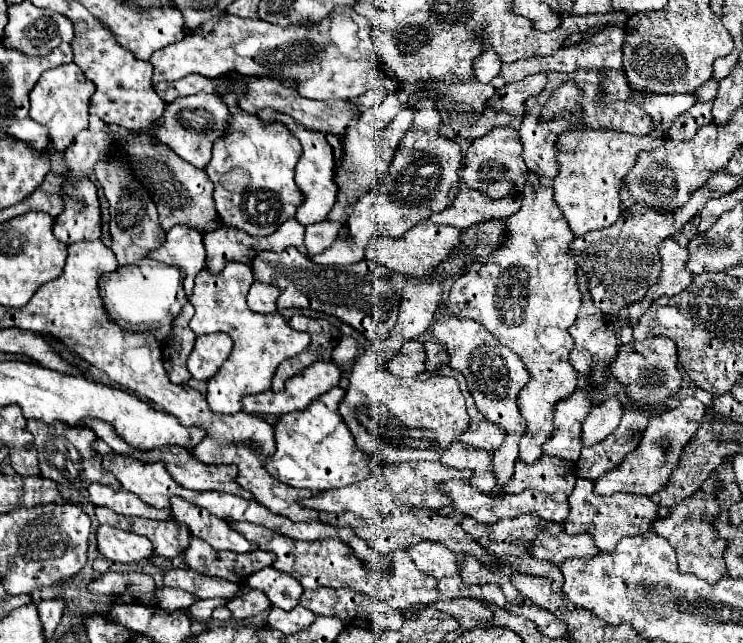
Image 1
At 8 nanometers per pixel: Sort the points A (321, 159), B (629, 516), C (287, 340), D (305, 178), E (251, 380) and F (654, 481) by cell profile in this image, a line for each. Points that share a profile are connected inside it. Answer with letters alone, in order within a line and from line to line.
A D
B
C E
F

